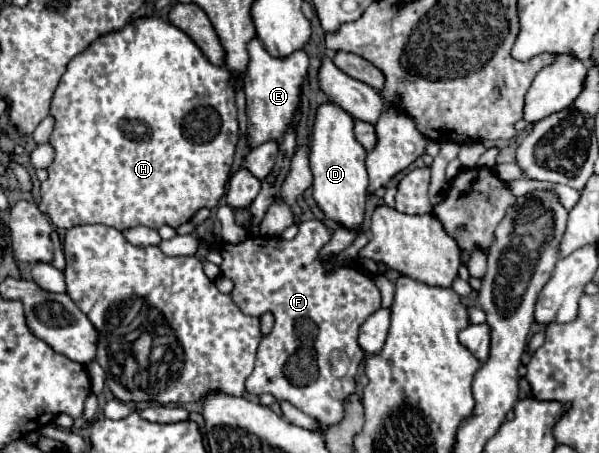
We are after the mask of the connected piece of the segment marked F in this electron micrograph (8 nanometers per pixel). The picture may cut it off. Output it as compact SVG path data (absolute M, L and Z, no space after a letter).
M317 219L301 221L297 227L297 237L291 241L281 237L247 237L239 245L223 243L221 273L235 283L231 297L244 314L261 317L269 311L275 317L271 333L259 343L255 369L247 377L247 393L271 393L277 401L293 403L319 423L333 425L343 419L345 397L355 391L359 363L365 359L365 353L361 353L361 347L357 345L359 327L381 307L381 293L375 283L355 267L339 267L335 273L325 275L325 271L335 267L335 259L321 263L317 253L331 239L331 231Z

